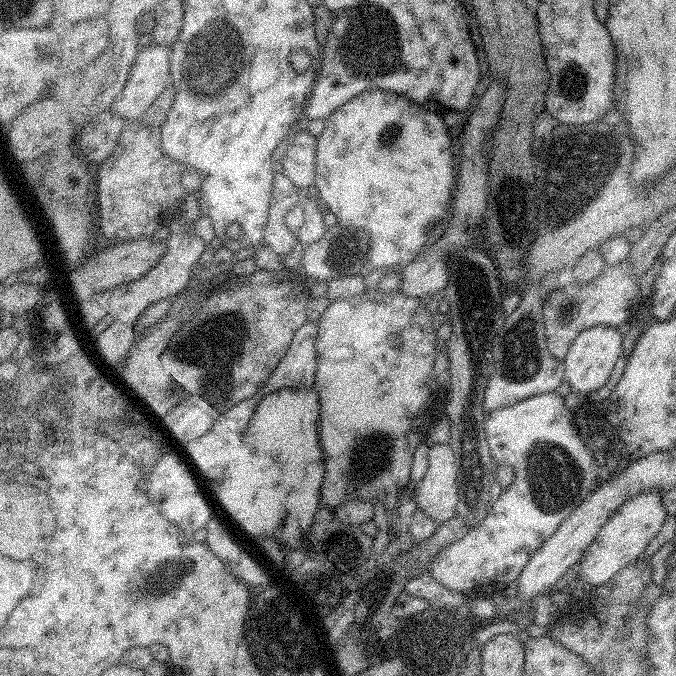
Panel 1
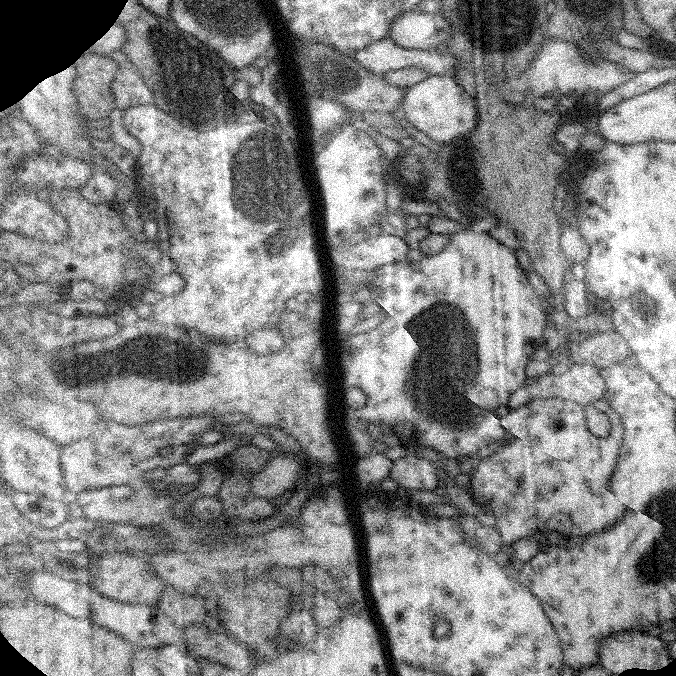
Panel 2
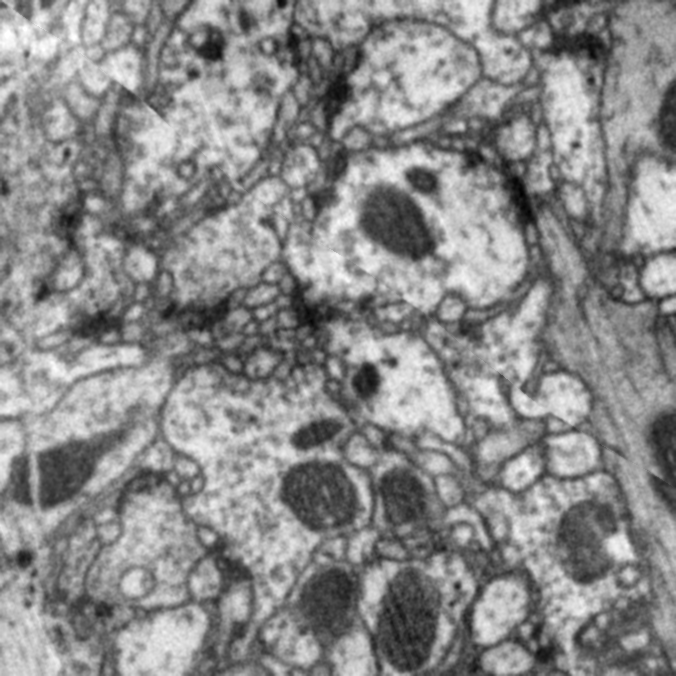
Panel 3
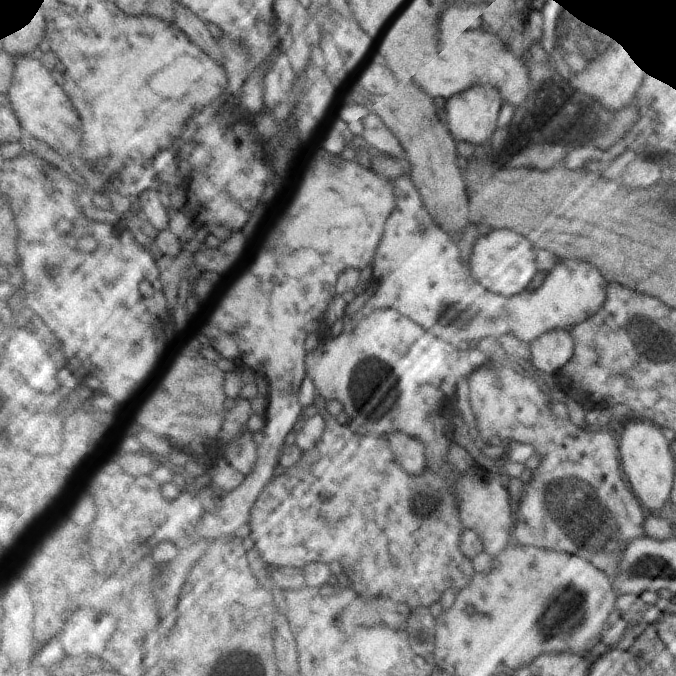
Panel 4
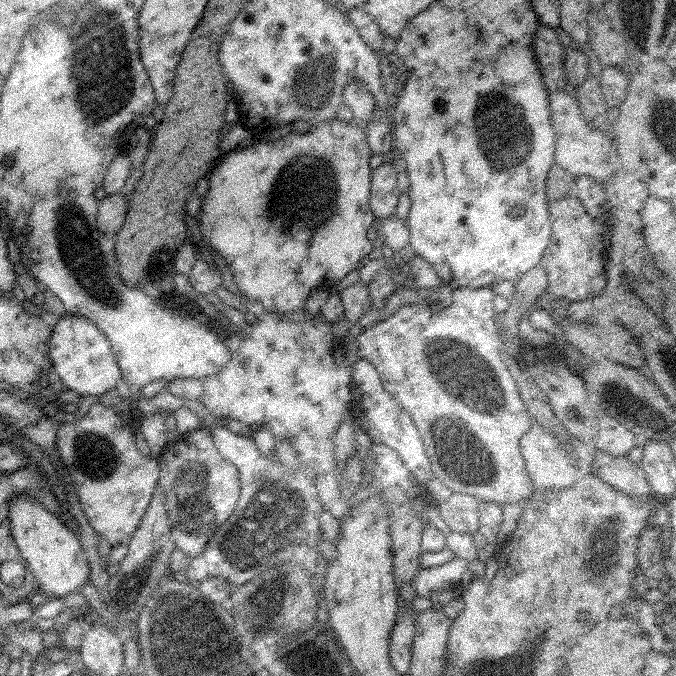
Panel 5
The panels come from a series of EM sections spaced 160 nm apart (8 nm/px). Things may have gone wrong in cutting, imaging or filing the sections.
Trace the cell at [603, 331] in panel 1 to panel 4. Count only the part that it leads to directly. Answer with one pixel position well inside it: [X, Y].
[504, 263]

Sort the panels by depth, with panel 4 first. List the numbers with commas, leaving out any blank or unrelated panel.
4, 3, 2, 5, 1

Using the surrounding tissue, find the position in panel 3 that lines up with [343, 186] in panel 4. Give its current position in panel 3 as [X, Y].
[512, 245]

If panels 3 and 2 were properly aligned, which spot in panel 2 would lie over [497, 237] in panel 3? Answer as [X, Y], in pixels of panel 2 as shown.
[504, 268]

